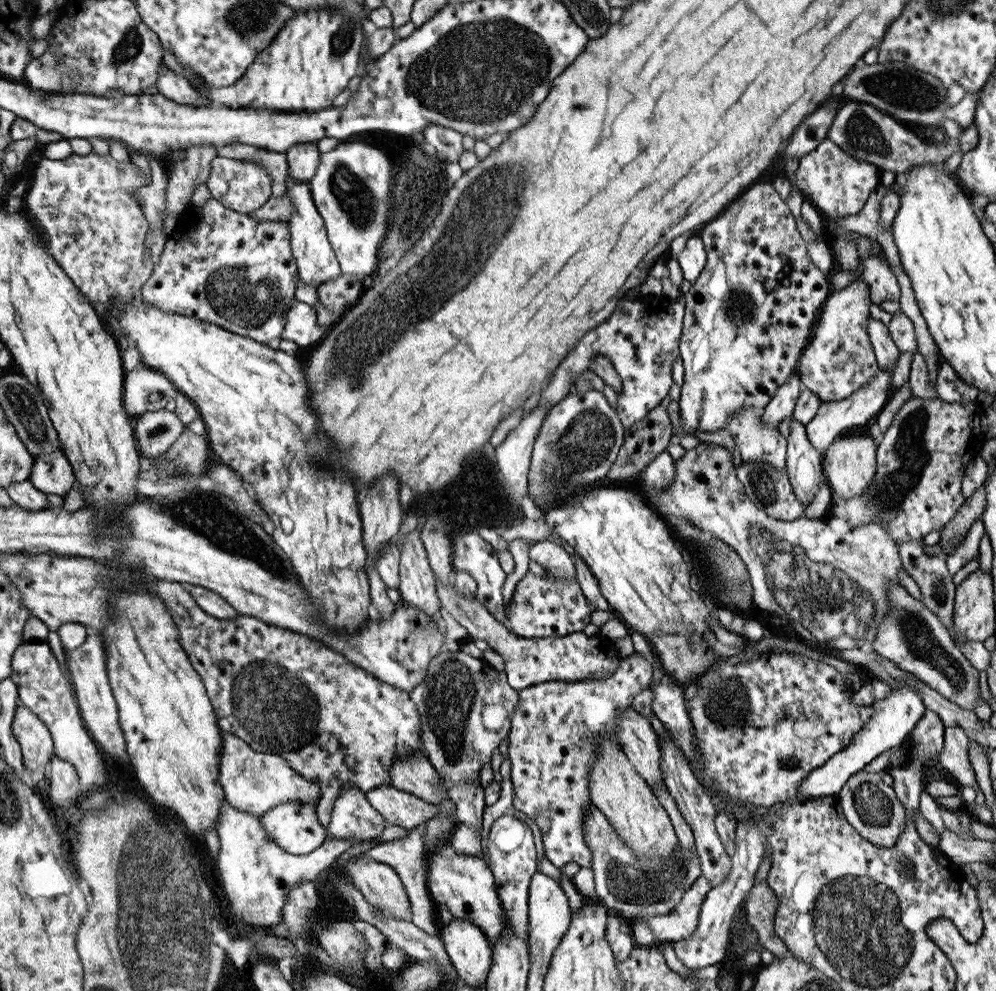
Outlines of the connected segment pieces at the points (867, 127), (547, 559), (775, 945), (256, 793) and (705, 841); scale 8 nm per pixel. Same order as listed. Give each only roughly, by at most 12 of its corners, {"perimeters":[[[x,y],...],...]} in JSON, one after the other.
{"perimeters":[[[847,100],[827,134],[897,175],[980,144],[973,123],[928,144],[875,106]],[[538,541],[529,558],[559,579],[577,581],[572,553]],[[766,880],[744,902],[745,919],[775,958],[788,947],[774,932],[778,899]],[[223,732],[225,800],[263,815],[322,788],[279,754]],[[659,741],[665,786],[694,831],[701,876],[731,873],[715,827],[718,808],[684,753]]]}

